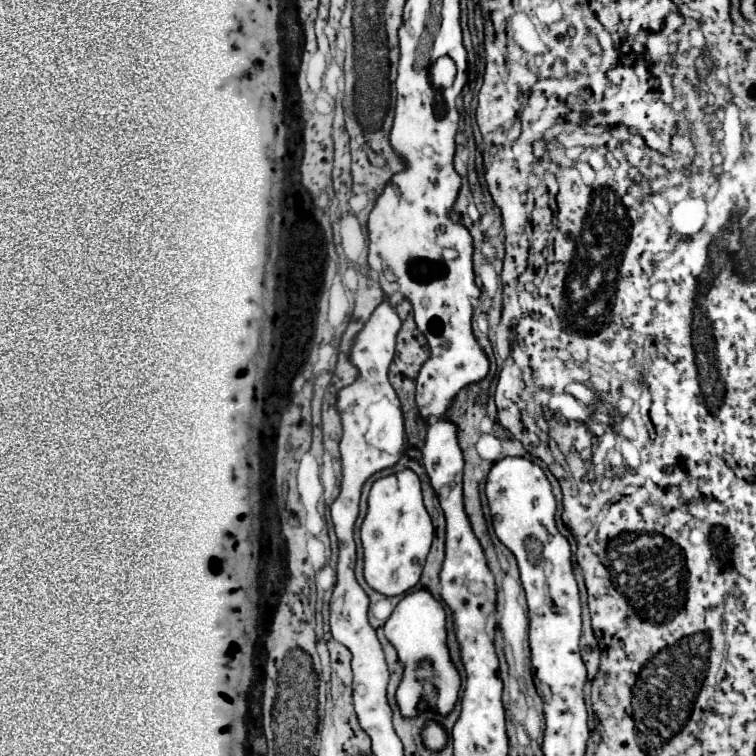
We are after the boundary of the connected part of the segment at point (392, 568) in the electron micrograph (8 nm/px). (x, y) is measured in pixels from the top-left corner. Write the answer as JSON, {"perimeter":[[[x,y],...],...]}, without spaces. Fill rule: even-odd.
{"perimeter":[[[406,468],[378,478],[372,484],[368,514],[362,522],[360,538],[364,548],[364,578],[372,590],[384,596],[398,596],[418,584],[424,560],[432,546],[434,526],[422,500],[420,478],[414,470]]]}

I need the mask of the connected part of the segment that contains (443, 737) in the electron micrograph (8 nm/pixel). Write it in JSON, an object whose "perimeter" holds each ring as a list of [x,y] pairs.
{"perimeter":[[[426,720],[424,724],[424,730],[422,730],[422,740],[424,740],[424,746],[432,752],[438,752],[446,746],[448,742],[448,734],[444,732],[444,728],[434,728],[434,726],[440,726],[436,720]]]}

